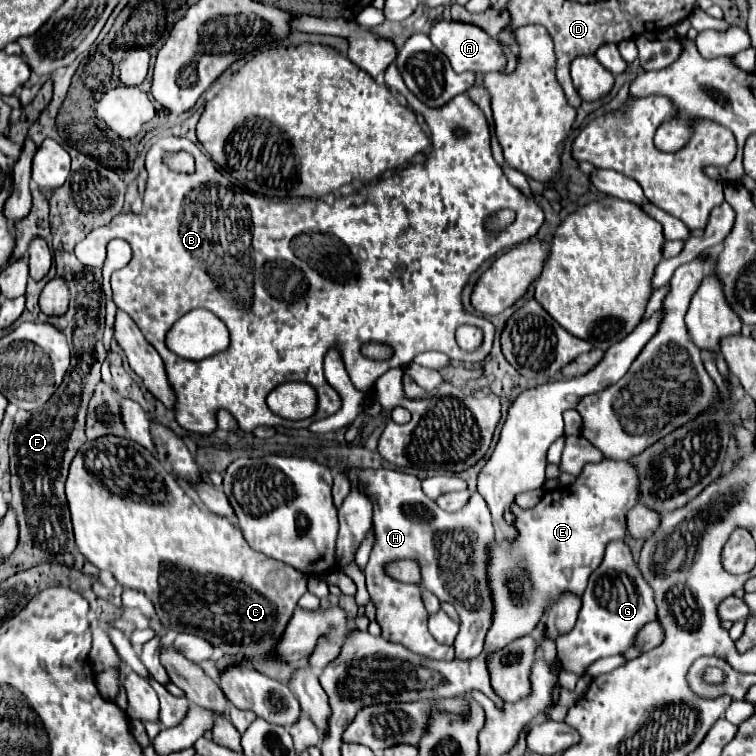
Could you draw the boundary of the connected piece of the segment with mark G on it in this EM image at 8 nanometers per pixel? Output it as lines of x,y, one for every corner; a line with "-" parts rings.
612,541
606,547
606,555
600,567
590,575
588,587
582,597
582,609
572,631
556,637
560,669
576,675
584,675
586,669
608,655
626,653
638,635
638,631
656,619
654,591
642,577
638,563
632,559
630,547
624,541

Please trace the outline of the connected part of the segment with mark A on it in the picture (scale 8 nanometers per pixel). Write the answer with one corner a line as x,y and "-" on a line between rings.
440,19
432,27
428,37
430,37
432,45
448,57
448,61
456,73
464,73
464,71
490,73
490,71
500,71
506,65
506,57
504,57
500,45
484,29
480,29
476,25
460,23
460,21
452,21
452,19

